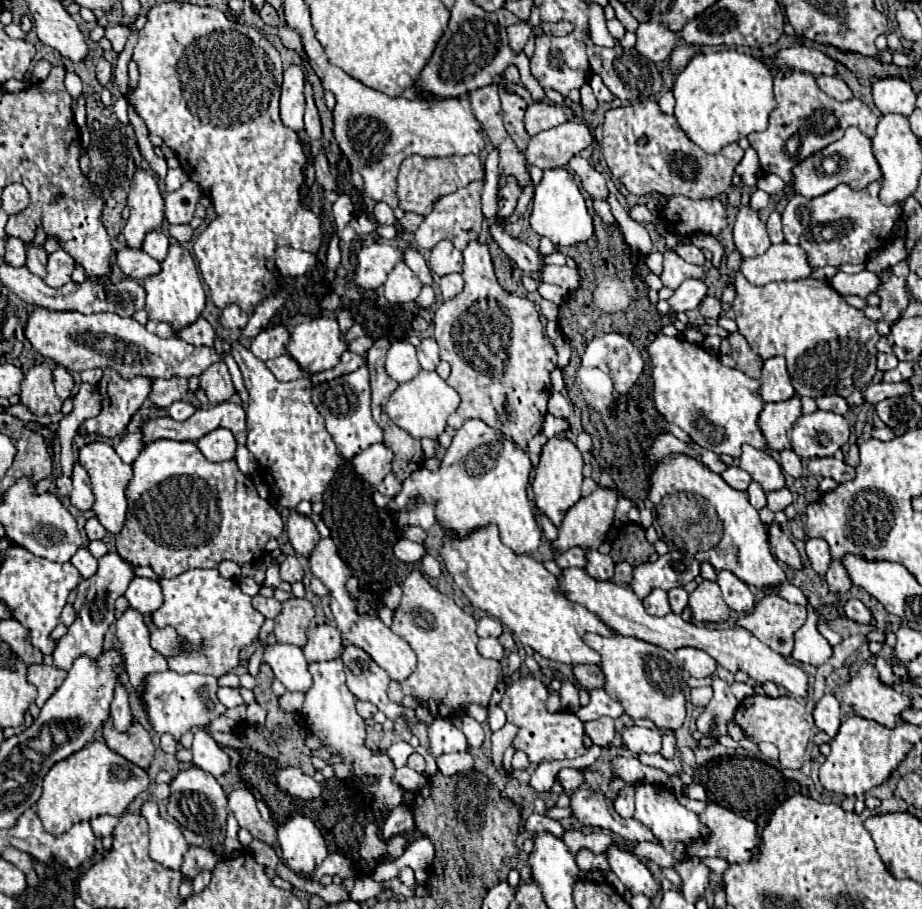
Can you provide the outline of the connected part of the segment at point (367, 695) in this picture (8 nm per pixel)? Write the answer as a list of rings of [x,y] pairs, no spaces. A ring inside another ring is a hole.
[[[348,644],[342,652],[344,670],[346,670],[346,686],[358,698],[372,702],[380,712],[384,712],[390,720],[402,716],[402,708],[390,702],[388,690],[388,674],[358,646]]]

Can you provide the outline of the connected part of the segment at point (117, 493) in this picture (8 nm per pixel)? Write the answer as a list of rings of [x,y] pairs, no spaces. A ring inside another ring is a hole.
[[[96,440],[96,442],[90,442],[86,446],[80,448],[78,452],[78,460],[82,464],[82,468],[88,472],[90,476],[90,482],[92,482],[92,492],[96,496],[96,502],[94,502],[94,512],[96,512],[96,518],[102,522],[102,526],[112,532],[112,534],[118,534],[122,530],[122,524],[126,520],[126,496],[124,496],[124,488],[128,484],[128,480],[132,478],[132,466],[122,462],[122,458],[116,454],[114,446],[112,444],[106,444],[104,440]]]

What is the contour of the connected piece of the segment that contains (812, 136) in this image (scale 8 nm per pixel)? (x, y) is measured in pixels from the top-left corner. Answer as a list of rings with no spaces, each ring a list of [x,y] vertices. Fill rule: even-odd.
[[[794,70],[790,76],[776,78],[774,80],[774,96],[776,96],[778,106],[776,106],[776,110],[770,116],[768,130],[752,132],[748,136],[748,140],[750,140],[750,146],[758,152],[760,170],[764,174],[780,176],[786,184],[794,182],[792,168],[796,164],[800,164],[802,160],[810,158],[812,154],[824,150],[828,144],[840,140],[848,126],[856,126],[862,134],[866,134],[870,138],[876,132],[878,116],[866,104],[862,104],[858,98],[852,98],[852,100],[846,100],[846,102],[838,102],[838,100],[826,96],[818,88],[818,84],[816,84],[812,74]],[[794,136],[800,140],[800,148],[798,148],[798,152],[792,158],[786,152],[786,142],[790,138],[794,138]]]

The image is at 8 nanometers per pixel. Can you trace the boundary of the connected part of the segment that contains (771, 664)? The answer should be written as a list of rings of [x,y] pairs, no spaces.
[[[584,568],[562,570],[562,574],[558,576],[558,592],[564,594],[568,600],[586,606],[608,628],[612,628],[614,632],[618,632],[622,636],[634,636],[634,638],[640,638],[644,642],[650,642],[650,644],[660,646],[660,648],[670,650],[670,652],[676,652],[678,648],[692,646],[692,648],[708,652],[722,668],[726,668],[732,674],[742,670],[760,684],[774,682],[774,684],[786,688],[796,698],[804,698],[808,694],[808,678],[802,672],[802,668],[796,666],[794,662],[786,660],[778,652],[772,652],[772,648],[768,648],[764,642],[760,642],[746,628],[728,628],[728,630],[712,628],[710,630],[706,626],[686,622],[680,614],[674,614],[674,612],[670,612],[664,618],[652,616],[644,610],[642,600],[628,586],[618,586],[612,580],[606,580],[606,582],[596,580],[596,578],[588,576],[588,572]]]

